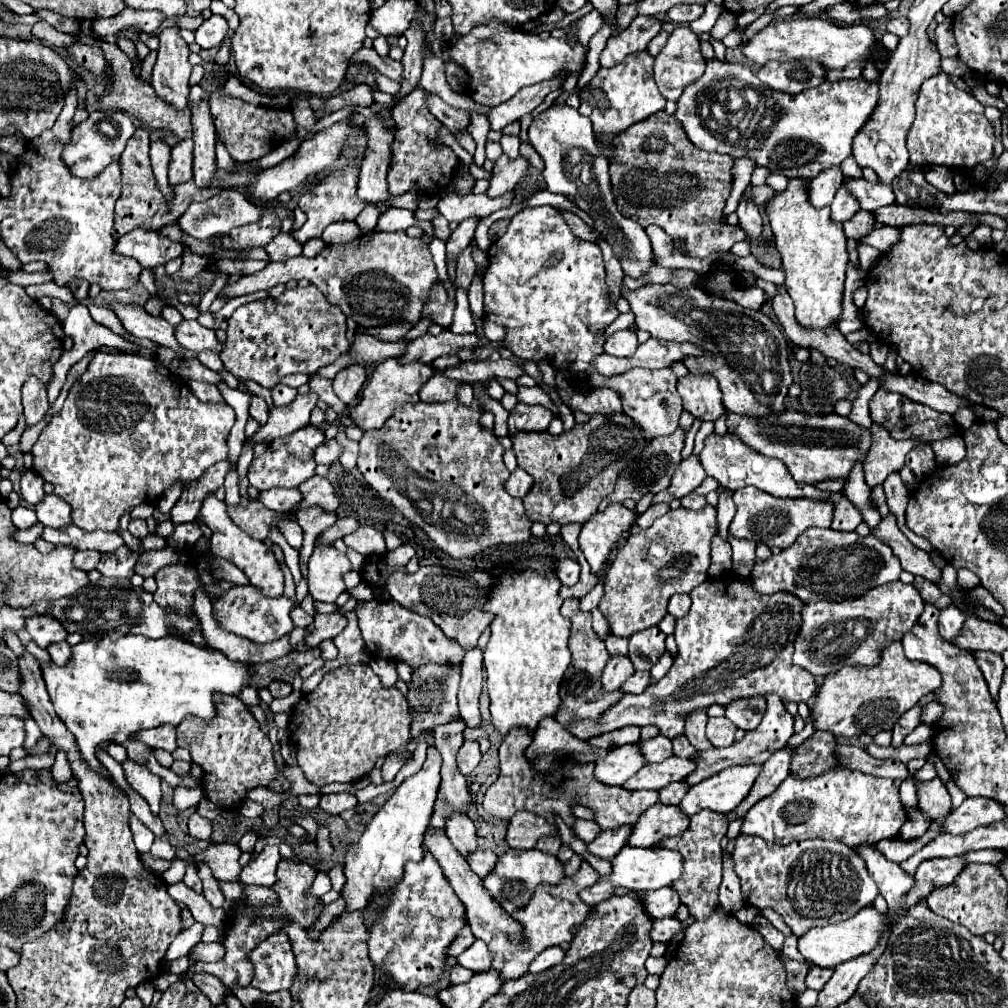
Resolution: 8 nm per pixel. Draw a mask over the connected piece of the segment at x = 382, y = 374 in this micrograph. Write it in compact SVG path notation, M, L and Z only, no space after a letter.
M398 357L380 361L376 365L368 385L362 391L360 403L352 407L350 417L364 431L380 429L392 417L392 411L396 411L396 407L402 407L404 403L418 403L420 401L418 391L434 373L436 373L436 369L432 365L426 365L426 363L400 363Z

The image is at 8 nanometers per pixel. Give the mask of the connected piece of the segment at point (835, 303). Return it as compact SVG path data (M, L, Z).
M798 179L788 181L784 193L766 203L776 249L782 257L786 287L796 305L796 321L806 329L836 327L842 315L844 279L848 267L848 249L842 225L830 219L830 207L814 209L808 203L808 191Z

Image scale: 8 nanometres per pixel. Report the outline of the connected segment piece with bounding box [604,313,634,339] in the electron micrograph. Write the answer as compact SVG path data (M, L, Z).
M632 313L618 315L618 319L604 329L604 339L608 339L608 335L612 335L612 333L616 333L616 331L620 331L620 329L630 329L632 323L634 323L634 315L632 315Z

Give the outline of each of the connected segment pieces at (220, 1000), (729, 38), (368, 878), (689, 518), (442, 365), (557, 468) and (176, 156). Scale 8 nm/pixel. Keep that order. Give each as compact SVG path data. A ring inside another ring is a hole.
M196 975L192 981L196 983L196 987L198 987L214 1005L226 1005L228 987L224 987L224 985L220 983L220 979L216 979L214 975Z
M739 27L736 29L736 31L730 32L727 36L725 36L722 39L722 43L727 48L734 48L743 43L742 41L742 33L744 31L745 27Z
M434 745L428 747L428 757L422 769L402 781L396 793L372 817L360 841L348 847L344 859L346 887L342 891L342 897L346 899L346 911L364 909L372 893L386 893L388 889L392 889L392 885L396 885L398 879L402 879L406 861L422 859L424 849L420 847L420 835L424 835L434 809L434 801L440 785L440 765L442 759L436 747Z
M706 505L700 511L670 509L646 531L630 535L606 571L606 595L598 609L610 621L612 633L630 637L646 627L658 625L666 615L668 599L674 593L690 593L708 579L712 537L718 535L716 509Z
M442 355L438 358L436 358L433 362L433 366L443 372L447 368L454 367L458 364L460 364L460 359L458 358L457 355Z
M592 415L586 423L576 423L574 429L550 435L548 431L522 431L510 435L518 467L534 477L530 493L522 499L526 515L540 523L586 523L596 515L600 501L616 489L624 467L636 459L642 445L648 445L640 435L640 427L628 415Z
M184 139L182 143L178 143L172 149L170 173L168 173L172 185L178 185L178 183L192 179L192 149L194 149L192 139Z

